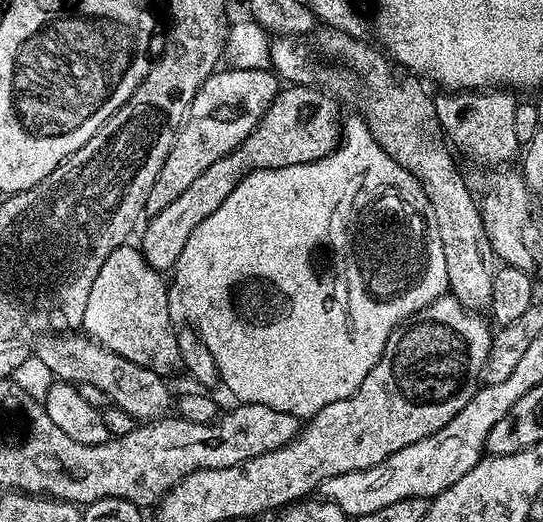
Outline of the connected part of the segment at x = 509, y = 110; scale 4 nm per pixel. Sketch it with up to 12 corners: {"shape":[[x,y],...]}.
{"shape":[[508,89],[441,92],[437,125],[501,168],[518,157]]}

